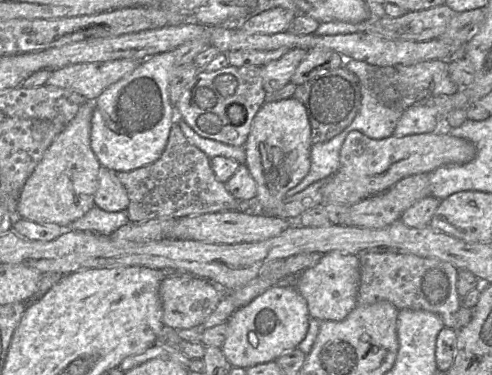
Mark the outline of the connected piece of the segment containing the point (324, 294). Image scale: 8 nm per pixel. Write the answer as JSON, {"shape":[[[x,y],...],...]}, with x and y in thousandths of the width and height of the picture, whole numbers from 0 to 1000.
{"shape":[[[677,669],[663,675],[632,712],[616,720],[600,768],[620,797],[630,845],[657,856],[693,856],[726,813],[732,755],[728,683]]]}

